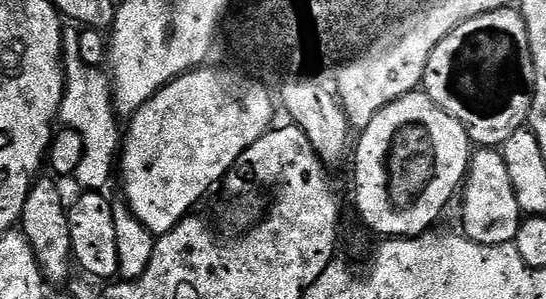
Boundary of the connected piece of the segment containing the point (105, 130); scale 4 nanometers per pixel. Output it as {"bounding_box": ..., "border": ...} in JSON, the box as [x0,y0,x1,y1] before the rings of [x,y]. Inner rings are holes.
{"bounding_box":[58,42,121,156],"border":[[[71,42],[65,48],[65,60],[69,65],[69,83],[63,94],[63,104],[59,107],[58,119],[68,128],[77,131],[84,138],[84,156],[119,156],[121,152],[121,128],[115,117],[115,104],[111,101],[111,88],[103,81],[102,71],[92,70],[79,59],[79,45]]]}

